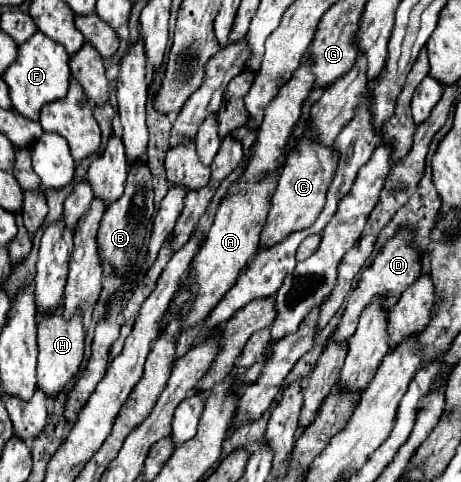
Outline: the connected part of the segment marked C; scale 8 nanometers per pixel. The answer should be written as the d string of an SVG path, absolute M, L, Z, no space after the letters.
M302 138L296 148L298 152L290 152L290 156L284 160L280 168L280 180L272 194L270 212L260 232L260 248L272 248L280 244L288 234L308 228L324 208L326 190L336 170L336 154L330 146L320 146L310 138Z

